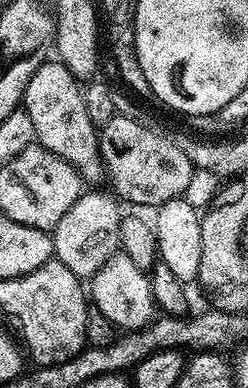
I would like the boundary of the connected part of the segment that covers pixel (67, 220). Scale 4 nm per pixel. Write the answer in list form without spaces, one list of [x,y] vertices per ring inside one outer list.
[[[99,189],[84,190],[77,201],[69,205],[69,213],[65,213],[61,221],[57,221],[51,235],[55,246],[54,258],[83,281],[90,280],[101,269],[101,265],[105,265],[105,261],[112,259],[120,250],[120,200],[110,190],[95,190]]]

